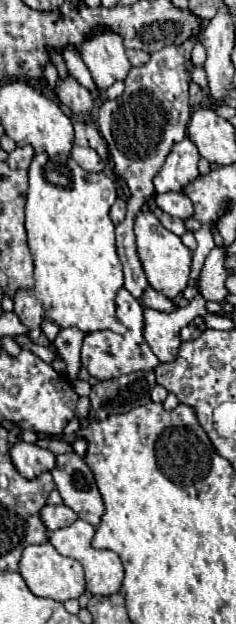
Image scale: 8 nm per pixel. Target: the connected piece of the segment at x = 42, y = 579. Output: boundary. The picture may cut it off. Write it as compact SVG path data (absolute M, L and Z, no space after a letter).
M49 541L25 547L19 561L19 573L27 583L27 587L31 589L31 593L35 593L37 597L51 597L55 601L65 603L67 599L79 599L79 595L85 593L85 577L81 563L57 553Z

